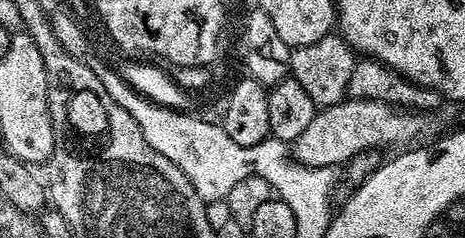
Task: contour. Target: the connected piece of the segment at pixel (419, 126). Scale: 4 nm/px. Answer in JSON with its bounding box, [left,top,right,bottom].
[292,99,449,167]

